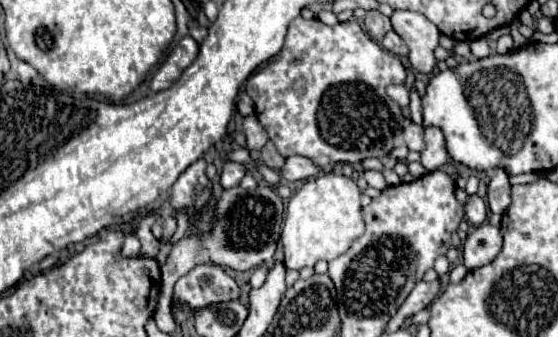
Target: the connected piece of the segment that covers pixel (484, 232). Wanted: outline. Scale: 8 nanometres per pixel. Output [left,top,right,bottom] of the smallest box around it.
[463,223,501,271]

